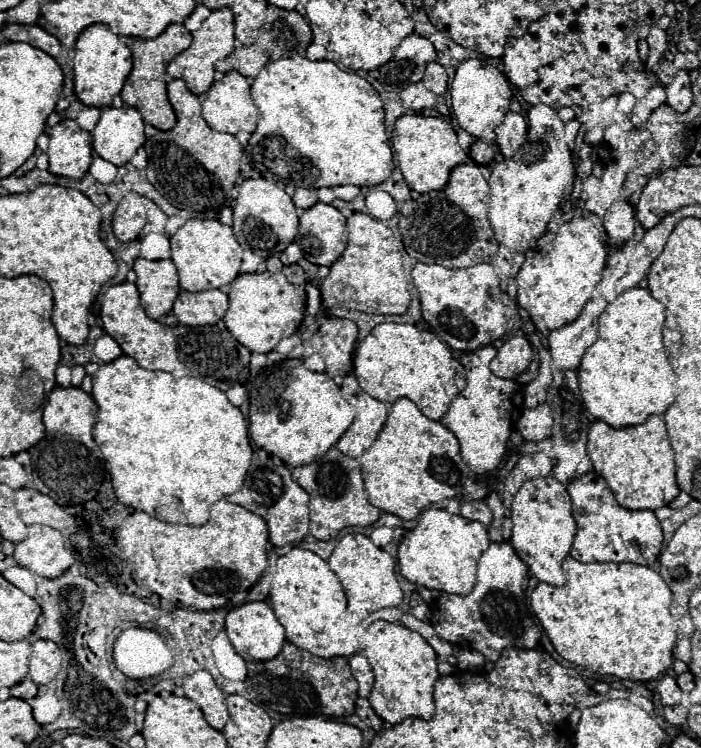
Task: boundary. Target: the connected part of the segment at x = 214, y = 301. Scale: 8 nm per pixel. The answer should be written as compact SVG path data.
M182 290L174 302L172 314L186 326L218 324L228 310L228 296L222 290L188 292Z

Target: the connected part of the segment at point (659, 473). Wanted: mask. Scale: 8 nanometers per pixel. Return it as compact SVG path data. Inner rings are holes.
M650 416L640 426L612 428L604 420L596 420L588 432L586 454L594 470L606 480L620 506L628 510L658 510L672 502L678 494L674 472L674 452L662 416Z

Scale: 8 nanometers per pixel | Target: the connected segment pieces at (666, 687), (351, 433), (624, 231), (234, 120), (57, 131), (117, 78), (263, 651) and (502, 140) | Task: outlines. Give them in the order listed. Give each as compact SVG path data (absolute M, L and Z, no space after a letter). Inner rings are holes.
M665 673L660 680L657 681L656 694L662 700L664 706L674 706L682 702L682 690L676 684L676 678Z
M348 374L344 378L340 392L344 400L352 406L356 418L354 418L354 424L344 432L336 448L350 458L360 458L374 444L380 430L384 428L388 420L388 408L384 402L368 396L360 388L354 374Z
M616 202L608 214L604 216L604 228L608 236L616 242L616 246L622 245L621 242L632 240L635 234L636 223L636 204L630 202Z
M232 70L220 82L214 82L214 86L206 94L206 100L202 102L202 118L206 120L206 124L210 128L214 128L218 132L238 134L240 130L244 130L244 132L252 134L256 130L260 112L256 110L256 104L252 102L248 78L242 76L238 70Z
M62 120L52 128L48 156L50 174L68 178L86 176L93 158L90 132L82 130L72 120Z
M92 24L80 34L76 42L74 82L82 104L98 106L98 108L110 106L112 98L120 94L130 70L132 70L132 52L126 46L126 42L120 36L116 36L108 26Z
M244 602L242 606L234 608L226 618L224 630L232 646L244 660L272 660L280 654L286 642L286 630L268 602Z
M508 112L502 120L502 124L496 128L496 148L504 158L510 158L520 144L524 142L528 130L528 122L522 114Z

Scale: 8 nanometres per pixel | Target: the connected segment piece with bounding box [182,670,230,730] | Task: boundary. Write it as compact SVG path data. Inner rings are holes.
M198 670L194 674L190 674L184 684L182 684L184 696L194 700L200 710L204 712L206 722L216 728L216 730L224 730L230 714L224 702L224 694L222 690L216 686L214 678L210 672L206 670Z

